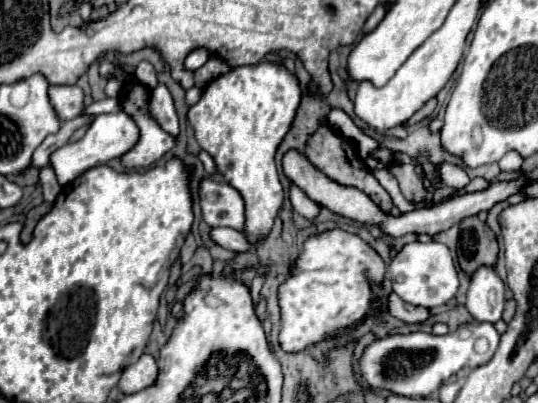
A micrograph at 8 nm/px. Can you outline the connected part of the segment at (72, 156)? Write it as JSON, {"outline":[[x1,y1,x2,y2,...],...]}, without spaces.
{"outline":[[124,111,98,115,98,117,94,117,92,125,88,127,88,131,86,131,86,135,82,139,78,139,76,143,66,143,64,147,56,149,50,155,50,165,52,165,52,169,56,173,58,183,64,187,64,185,72,183,78,175,88,171,90,167,96,167,96,165,102,165,102,163,106,163,110,159,122,157,128,149,134,147,136,141,138,141,138,127]]}

